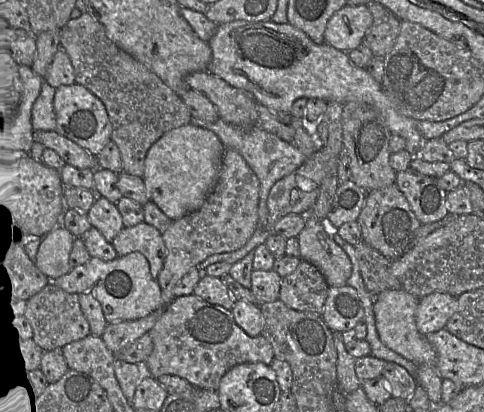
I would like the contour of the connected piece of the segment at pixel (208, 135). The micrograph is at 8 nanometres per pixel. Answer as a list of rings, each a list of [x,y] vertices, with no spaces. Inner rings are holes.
[[[183,125],[165,133],[148,150],[142,177],[150,201],[170,219],[177,220],[198,210],[214,188],[225,146],[213,132]]]

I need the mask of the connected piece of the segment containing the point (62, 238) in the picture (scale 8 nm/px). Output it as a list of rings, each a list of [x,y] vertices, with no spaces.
[[[61,225],[40,238],[34,263],[50,280],[61,277],[72,269],[69,257],[75,239],[76,237]]]

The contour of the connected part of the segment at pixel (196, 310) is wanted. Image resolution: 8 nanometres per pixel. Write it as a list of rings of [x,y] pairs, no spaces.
[[[191,295],[175,297],[165,306],[164,313],[149,331],[153,351],[145,362],[150,376],[157,379],[162,375],[173,375],[187,380],[197,388],[216,391],[221,378],[234,366],[243,363],[270,365],[275,358],[270,342],[260,336],[249,336],[235,321],[232,312],[222,306]]]

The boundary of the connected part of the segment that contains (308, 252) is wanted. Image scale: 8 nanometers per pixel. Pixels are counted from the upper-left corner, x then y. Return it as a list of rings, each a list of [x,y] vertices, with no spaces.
[[[322,220],[308,224],[296,239],[300,259],[316,266],[330,287],[339,287],[348,285],[353,264],[347,253],[335,242],[333,231]]]

